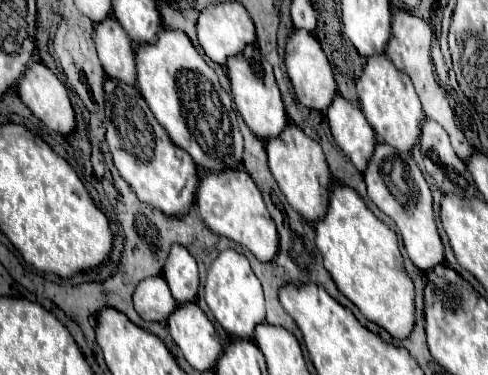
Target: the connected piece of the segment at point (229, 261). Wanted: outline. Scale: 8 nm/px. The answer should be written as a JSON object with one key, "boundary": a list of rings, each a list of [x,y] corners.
{"boundary":[[[221,251],[217,259],[209,265],[207,281],[205,281],[205,301],[213,311],[219,325],[233,337],[253,339],[253,331],[259,323],[265,323],[265,305],[263,305],[263,289],[255,273],[251,271],[249,261],[233,251]]]}

